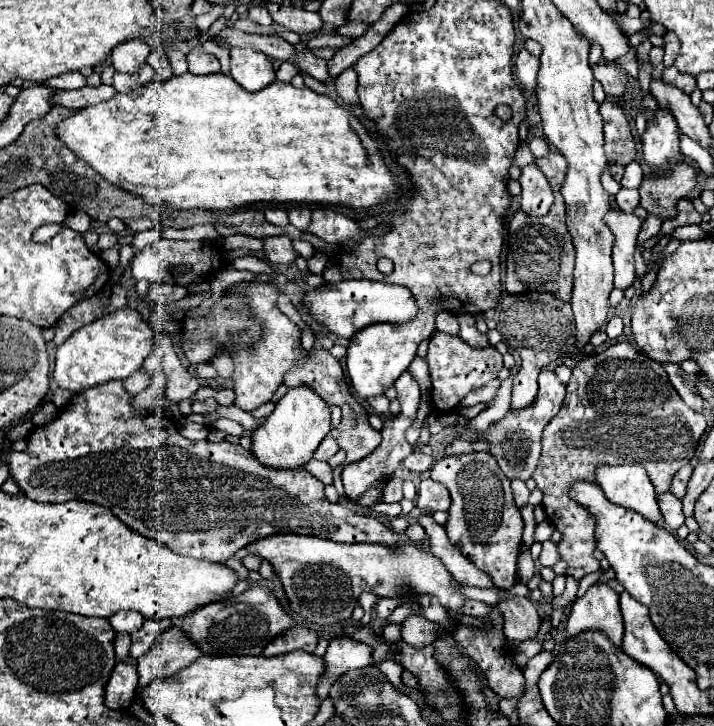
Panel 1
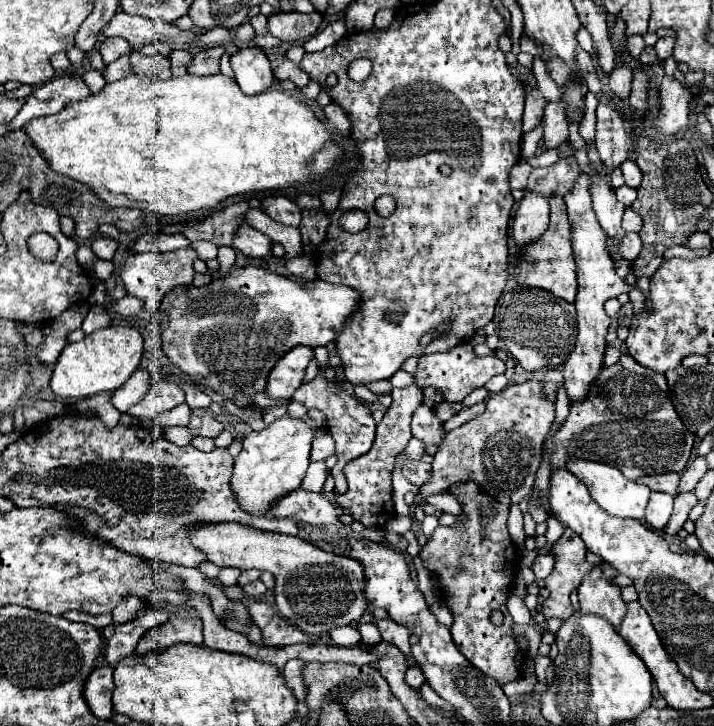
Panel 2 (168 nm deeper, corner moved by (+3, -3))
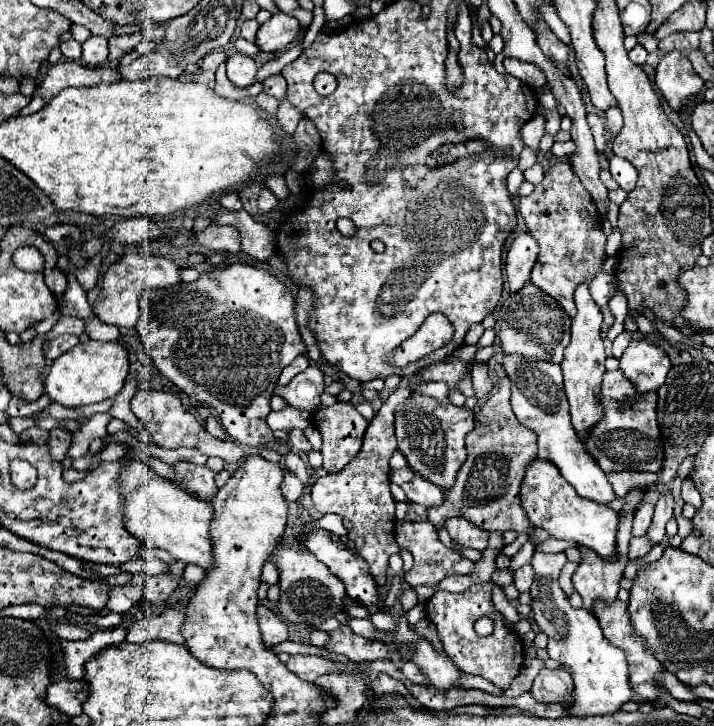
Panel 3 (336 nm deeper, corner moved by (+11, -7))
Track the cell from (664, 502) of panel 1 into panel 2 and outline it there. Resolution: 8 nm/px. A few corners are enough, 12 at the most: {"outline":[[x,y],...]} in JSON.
{"outline":[[651,492],[645,524],[663,530],[673,510],[673,496]]}

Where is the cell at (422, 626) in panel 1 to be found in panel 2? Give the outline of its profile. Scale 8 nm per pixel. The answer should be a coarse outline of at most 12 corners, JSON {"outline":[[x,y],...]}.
{"outline":[[377,620],[385,642],[395,644],[405,656],[409,654],[409,632],[391,620]]}

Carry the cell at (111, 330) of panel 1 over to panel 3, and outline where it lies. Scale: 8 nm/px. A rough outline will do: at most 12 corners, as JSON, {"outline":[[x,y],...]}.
{"outline":[[89,340],[53,360],[45,394],[81,408],[115,398],[121,342]]}

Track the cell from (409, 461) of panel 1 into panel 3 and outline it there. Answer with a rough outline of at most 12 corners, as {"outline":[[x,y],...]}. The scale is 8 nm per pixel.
{"outline":[[419,474],[405,482],[411,502],[435,506],[443,502],[441,488]]}

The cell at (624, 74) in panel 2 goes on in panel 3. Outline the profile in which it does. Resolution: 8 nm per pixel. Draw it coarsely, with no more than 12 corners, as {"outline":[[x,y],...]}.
{"outline":[[619,106],[605,112],[609,134],[615,134],[623,126]]}

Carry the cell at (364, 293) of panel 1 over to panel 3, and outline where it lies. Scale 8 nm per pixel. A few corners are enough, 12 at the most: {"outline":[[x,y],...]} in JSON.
{"outline":[[231,264],[147,290],[157,370],[235,442],[305,352],[293,292]]}

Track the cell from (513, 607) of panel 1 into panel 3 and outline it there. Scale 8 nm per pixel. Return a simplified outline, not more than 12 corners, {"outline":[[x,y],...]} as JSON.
{"outline":[[567,670],[537,674],[531,694],[537,702],[567,702],[573,680]]}

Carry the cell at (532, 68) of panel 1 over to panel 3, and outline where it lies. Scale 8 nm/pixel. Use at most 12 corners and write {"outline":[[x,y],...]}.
{"outline":[[505,58],[505,70],[531,88],[545,84],[537,66]]}

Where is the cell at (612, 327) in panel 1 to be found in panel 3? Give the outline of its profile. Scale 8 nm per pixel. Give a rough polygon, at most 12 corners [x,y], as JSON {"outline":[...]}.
{"outline":[[623,330],[613,340],[613,356],[619,358],[627,344],[631,334]]}

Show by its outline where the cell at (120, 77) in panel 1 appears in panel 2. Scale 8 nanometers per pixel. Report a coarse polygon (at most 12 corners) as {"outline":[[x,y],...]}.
{"outline":[[129,54],[105,66],[107,82],[121,80],[129,70]]}

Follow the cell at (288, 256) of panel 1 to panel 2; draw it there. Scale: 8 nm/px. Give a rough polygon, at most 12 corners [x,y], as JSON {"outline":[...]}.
{"outline":[[249,225],[231,246],[249,258],[270,255],[272,240]]}

